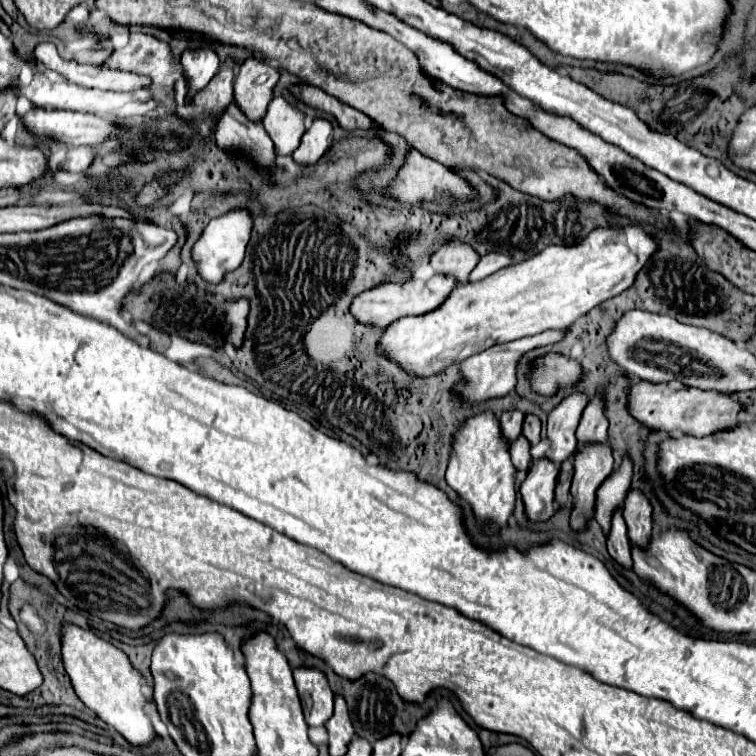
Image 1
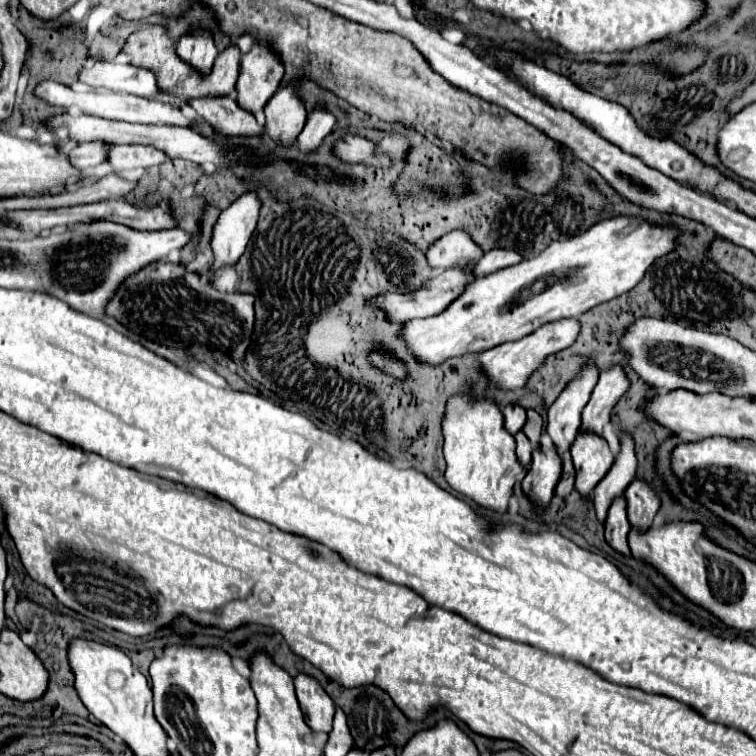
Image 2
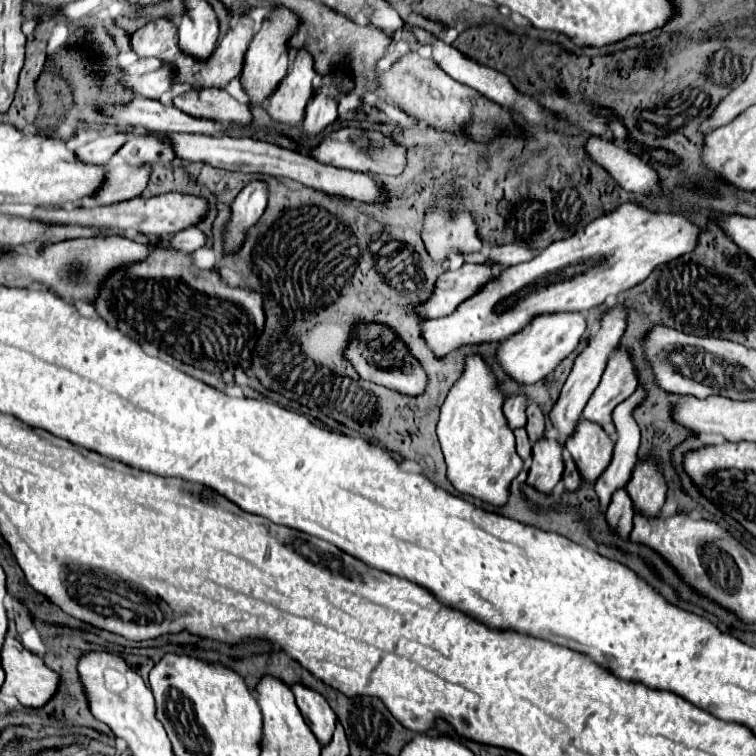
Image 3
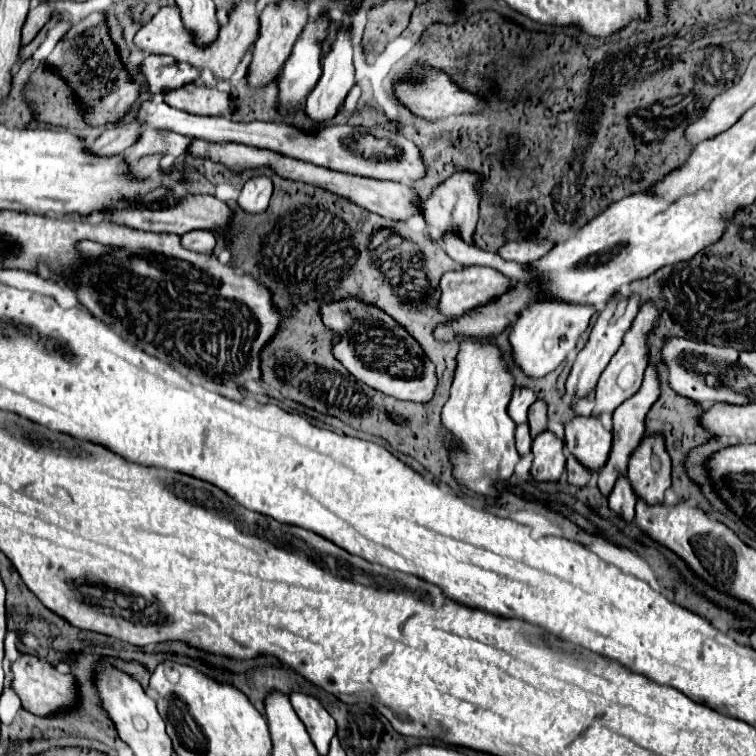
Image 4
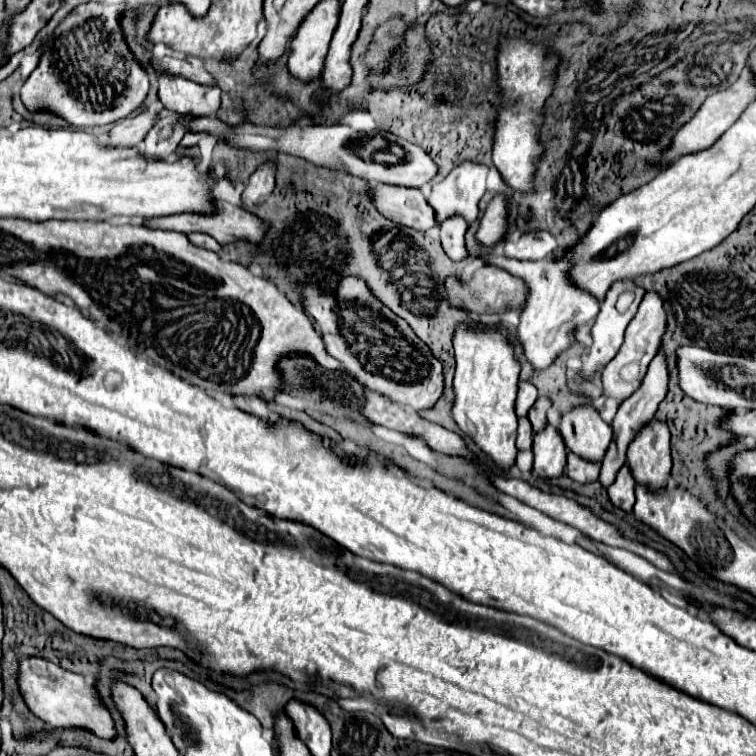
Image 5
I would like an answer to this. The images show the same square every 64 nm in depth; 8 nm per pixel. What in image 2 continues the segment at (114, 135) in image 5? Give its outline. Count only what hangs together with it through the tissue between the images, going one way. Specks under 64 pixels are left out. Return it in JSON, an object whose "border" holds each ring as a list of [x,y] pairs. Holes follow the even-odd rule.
{"border":[[[88,142],[88,144],[80,144],[80,146],[72,148],[70,154],[68,154],[68,160],[70,160],[70,164],[74,168],[84,170],[88,166],[96,166],[96,164],[104,162],[106,160],[106,152],[104,152],[100,142],[94,142],[94,144]]]}

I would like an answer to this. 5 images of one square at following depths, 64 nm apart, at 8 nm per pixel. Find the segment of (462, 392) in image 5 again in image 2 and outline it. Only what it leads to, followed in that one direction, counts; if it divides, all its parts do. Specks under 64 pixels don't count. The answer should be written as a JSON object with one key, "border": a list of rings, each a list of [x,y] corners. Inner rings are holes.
{"border":[[[454,396],[448,402],[444,416],[444,456],[446,456],[446,482],[462,496],[472,498],[478,506],[506,512],[514,492],[516,474],[522,466],[514,454],[514,436],[506,432],[500,408],[490,400],[472,400],[468,396]]]}

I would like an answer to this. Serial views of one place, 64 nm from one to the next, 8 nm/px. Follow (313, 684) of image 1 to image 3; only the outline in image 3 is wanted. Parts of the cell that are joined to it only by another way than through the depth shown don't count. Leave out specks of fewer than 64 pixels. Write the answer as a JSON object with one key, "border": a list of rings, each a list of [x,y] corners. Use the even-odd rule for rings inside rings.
{"border":[[[296,682],[292,686],[292,692],[294,692],[296,704],[298,704],[306,724],[314,732],[314,736],[322,744],[328,744],[328,740],[332,738],[332,732],[334,732],[334,724],[336,724],[336,714],[330,708],[328,700],[320,692],[316,692],[300,682]]]}

